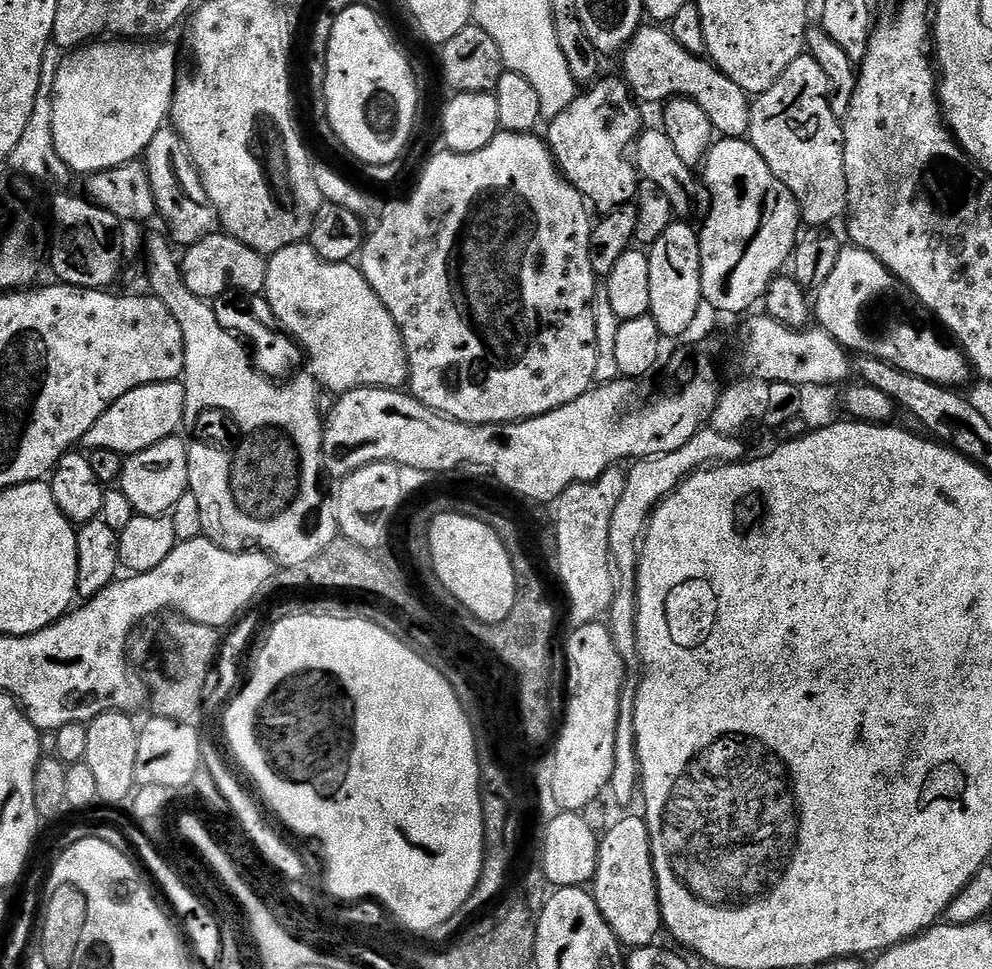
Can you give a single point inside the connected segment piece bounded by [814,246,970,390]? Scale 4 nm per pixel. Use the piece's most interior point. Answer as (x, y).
(866, 308)

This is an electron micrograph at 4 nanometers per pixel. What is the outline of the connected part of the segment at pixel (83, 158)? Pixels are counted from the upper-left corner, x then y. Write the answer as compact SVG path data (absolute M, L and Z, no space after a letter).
M112 38L107 42L93 42L83 45L65 55L64 61L58 66L58 78L54 78L54 146L66 162L66 166L72 168L73 173L80 174L108 174L113 170L120 170L123 164L136 160L145 155L158 130L165 127L172 110L172 99L176 93L178 83L178 71L176 72L176 48L172 44L156 44L160 42L133 42L128 38Z

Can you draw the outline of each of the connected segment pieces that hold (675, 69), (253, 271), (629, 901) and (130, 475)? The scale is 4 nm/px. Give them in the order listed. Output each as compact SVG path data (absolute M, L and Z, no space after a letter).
M641 26L622 53L622 79L631 88L637 101L645 105L659 105L675 100L677 96L685 96L706 110L706 118L710 118L713 129L721 137L747 137L752 113L749 93L744 92L738 82L730 82L730 78L726 78L726 74L722 74L722 70L718 70L711 60L690 54L690 50L686 50L672 37L671 31L664 29L663 32L660 29L663 27L652 27L656 28Z
M206 234L198 242L185 247L180 260L180 273L190 290L206 302L212 302L223 292L234 290L247 294L263 293L266 282L267 259L250 246L238 242L233 236Z
M643 815L624 816L617 824L608 828L608 833L599 837L600 849L598 850L598 862L596 863L596 875L590 881L590 891L596 900L598 910L602 918L614 930L614 934L620 939L625 949L646 948L657 943L656 935L662 932L660 919L660 903L658 902L658 890L656 889L656 875L652 865L652 851L650 850L650 838L648 837L648 823Z
M180 438L163 440L150 450L142 450L127 457L118 481L118 488L130 500L130 506L141 516L162 516L171 513L172 507L188 489L188 444Z

